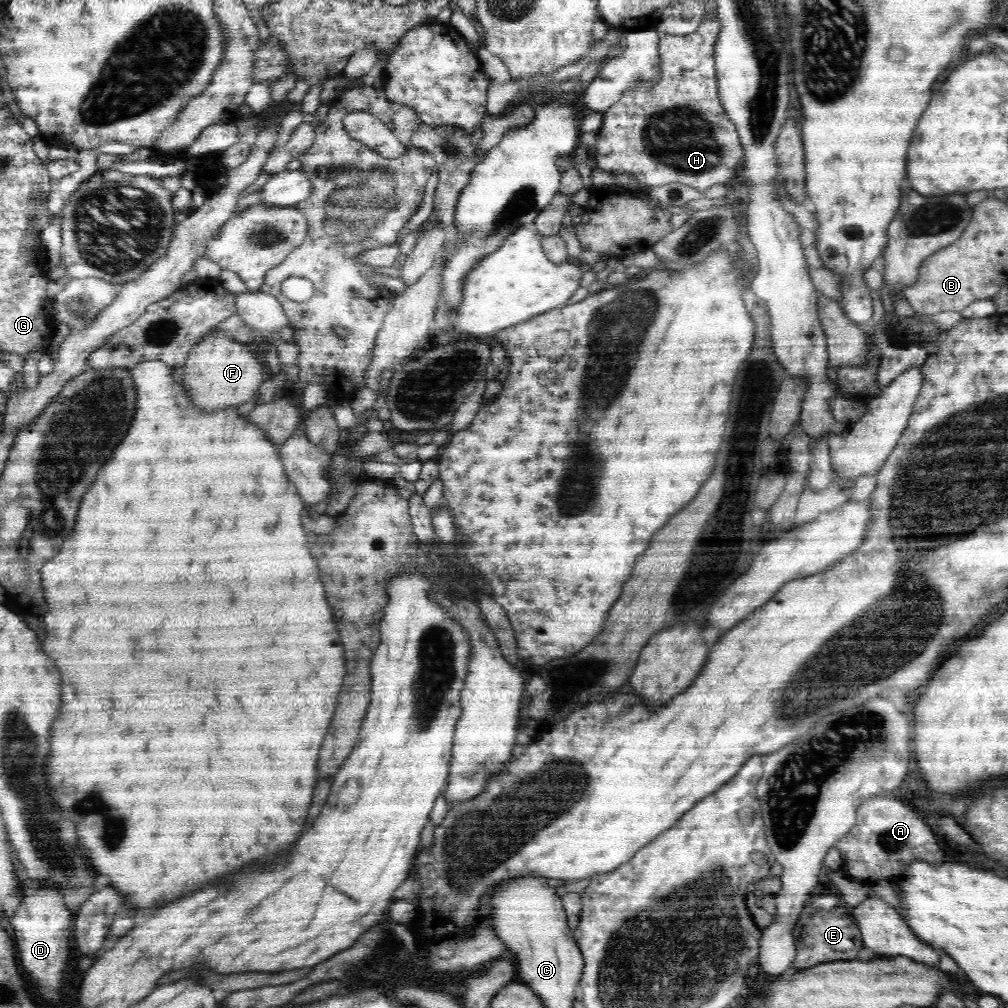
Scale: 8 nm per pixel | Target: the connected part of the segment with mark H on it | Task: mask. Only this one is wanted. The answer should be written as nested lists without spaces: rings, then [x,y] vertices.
[[[704,19],[696,29],[696,32],[692,32],[692,34],[686,36],[661,37],[659,41],[659,62],[656,64],[658,82],[656,82],[652,88],[647,88],[643,82],[638,82],[636,86],[632,86],[632,88],[628,88],[628,90],[624,92],[620,101],[617,101],[611,108],[603,112],[603,123],[598,130],[597,141],[595,143],[598,169],[610,173],[611,175],[613,175],[615,171],[632,172],[634,178],[648,186],[662,186],[664,184],[670,184],[670,182],[681,182],[701,192],[714,186],[714,184],[733,184],[735,182],[736,166],[738,166],[742,158],[744,158],[744,149],[742,149],[742,145],[740,145],[738,132],[736,132],[736,125],[728,119],[728,115],[726,111],[724,111],[719,100],[715,68],[715,45],[721,32],[720,28],[722,28],[722,23],[720,23],[718,19]]]

